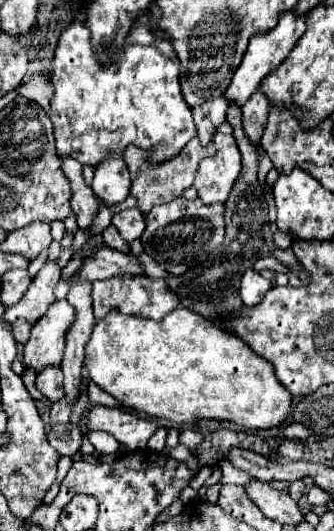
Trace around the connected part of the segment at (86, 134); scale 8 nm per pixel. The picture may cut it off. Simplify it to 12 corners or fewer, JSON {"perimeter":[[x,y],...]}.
{"perimeter":[[85,23],[51,71],[57,155],[169,161],[197,135],[179,59],[135,25],[99,65]]}

